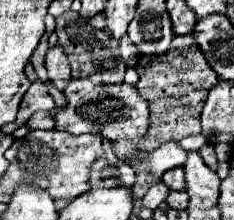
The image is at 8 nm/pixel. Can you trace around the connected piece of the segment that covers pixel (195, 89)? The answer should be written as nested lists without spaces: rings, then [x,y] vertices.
[[[188,46],[182,50],[170,50],[164,56],[148,56],[144,60],[148,62],[134,66],[140,76],[136,90],[150,108],[150,126],[138,142],[140,150],[150,152],[164,142],[178,142],[190,134],[200,134],[200,112],[206,102],[206,94],[210,86],[218,82],[218,74],[206,66],[202,52],[196,46]]]

